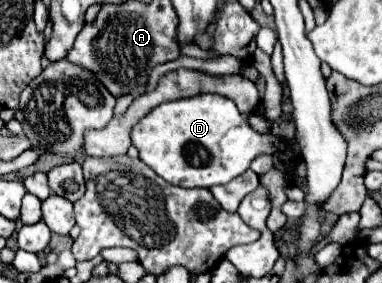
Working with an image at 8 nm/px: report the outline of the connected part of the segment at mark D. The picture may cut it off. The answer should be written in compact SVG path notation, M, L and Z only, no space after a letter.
M199 94L193 98L159 104L143 120L137 122L137 126L131 132L131 140L133 140L133 146L137 146L139 150L139 158L157 176L181 188L211 188L215 184L227 184L233 178L241 176L245 170L249 170L251 162L257 156L273 154L279 148L279 138L275 138L273 134L255 132L249 126L249 122L241 116L233 100L219 94Z

